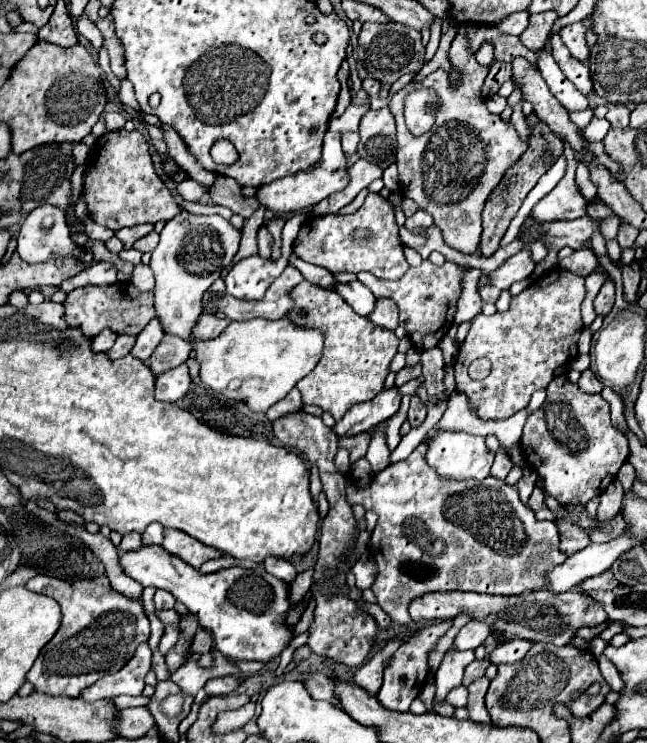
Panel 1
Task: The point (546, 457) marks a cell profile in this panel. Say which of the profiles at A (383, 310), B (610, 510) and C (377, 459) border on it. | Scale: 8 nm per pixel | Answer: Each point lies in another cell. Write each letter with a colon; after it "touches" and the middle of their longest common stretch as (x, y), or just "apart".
A: apart
B: touches (607, 486)
C: apart

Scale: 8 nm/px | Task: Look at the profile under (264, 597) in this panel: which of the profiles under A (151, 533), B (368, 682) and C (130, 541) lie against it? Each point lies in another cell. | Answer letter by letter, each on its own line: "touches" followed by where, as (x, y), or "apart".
A: touches (150, 544)
B: apart
C: touches (131, 550)

